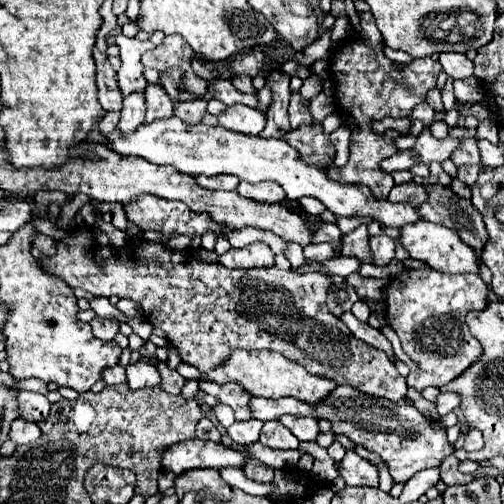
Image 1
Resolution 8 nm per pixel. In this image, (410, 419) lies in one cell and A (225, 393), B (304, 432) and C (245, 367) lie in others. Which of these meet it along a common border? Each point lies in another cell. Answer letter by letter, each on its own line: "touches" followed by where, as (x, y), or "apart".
A: touches (250, 407)
B: touches (299, 415)
C: touches (295, 398)

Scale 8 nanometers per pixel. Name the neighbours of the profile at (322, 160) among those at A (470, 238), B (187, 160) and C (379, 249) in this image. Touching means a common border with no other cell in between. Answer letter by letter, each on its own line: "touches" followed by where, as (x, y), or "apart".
A: apart
B: touches (298, 157)
C: apart

